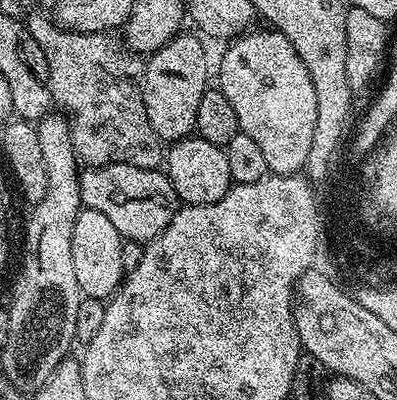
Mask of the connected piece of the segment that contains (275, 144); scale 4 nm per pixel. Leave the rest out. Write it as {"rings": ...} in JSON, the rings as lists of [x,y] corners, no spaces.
{"rings":[[[273,28],[258,29],[239,34],[227,45],[230,47],[218,62],[216,86],[236,108],[239,131],[256,140],[270,173],[298,174],[308,160],[308,148],[312,148],[316,88],[312,88],[312,76],[308,76],[308,68],[304,68],[304,60],[300,60],[288,36]]]}

